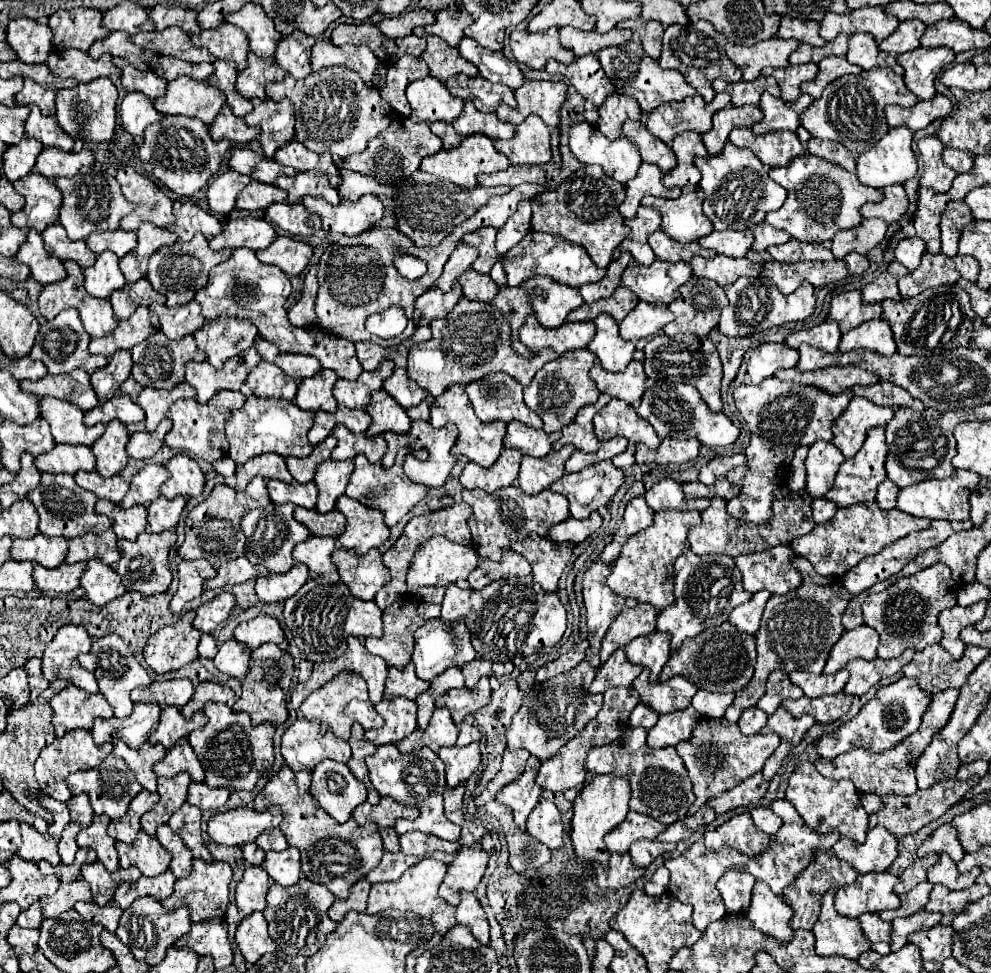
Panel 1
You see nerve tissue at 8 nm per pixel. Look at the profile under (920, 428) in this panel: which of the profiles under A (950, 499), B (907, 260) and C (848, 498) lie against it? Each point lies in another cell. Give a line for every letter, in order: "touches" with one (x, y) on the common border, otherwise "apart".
A: touches (928, 480)
B: apart
C: touches (887, 452)

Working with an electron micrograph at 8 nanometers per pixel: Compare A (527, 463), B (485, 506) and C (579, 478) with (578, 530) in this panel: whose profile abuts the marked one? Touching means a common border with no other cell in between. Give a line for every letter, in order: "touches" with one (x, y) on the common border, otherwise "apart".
A: apart
B: touches (555, 523)
C: touches (582, 518)

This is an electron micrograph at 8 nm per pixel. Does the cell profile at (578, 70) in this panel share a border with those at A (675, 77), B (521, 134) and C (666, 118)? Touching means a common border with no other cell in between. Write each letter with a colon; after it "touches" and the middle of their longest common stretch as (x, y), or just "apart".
A: touches (606, 74)
B: apart
C: apart

